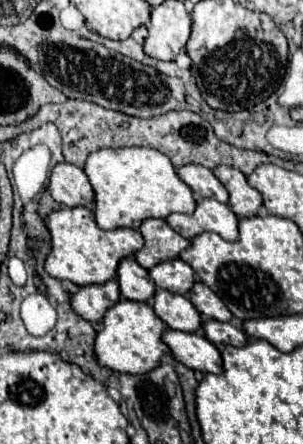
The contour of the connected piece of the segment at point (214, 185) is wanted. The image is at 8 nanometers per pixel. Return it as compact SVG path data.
M184 165L176 169L178 177L194 191L194 195L202 197L212 197L218 199L220 203L228 203L228 191L226 187L218 181L218 177L212 173L212 169L202 167L202 165Z

